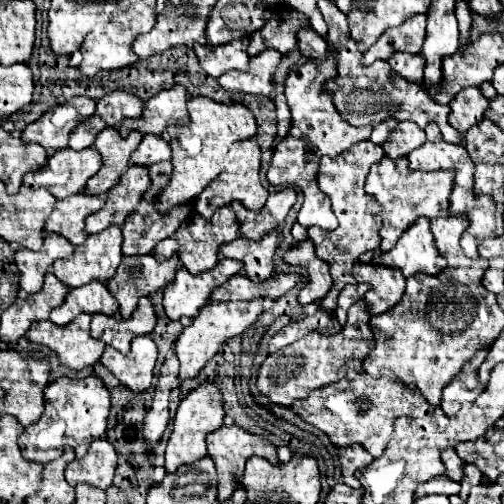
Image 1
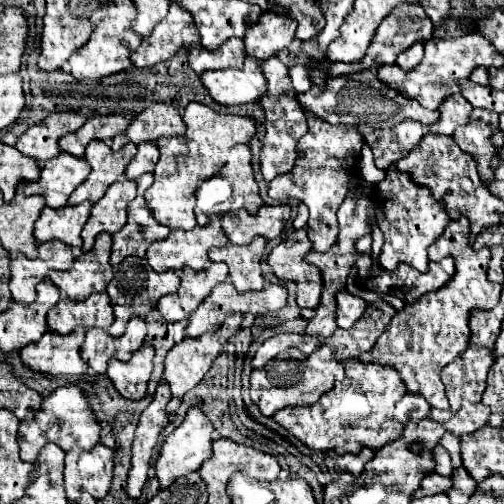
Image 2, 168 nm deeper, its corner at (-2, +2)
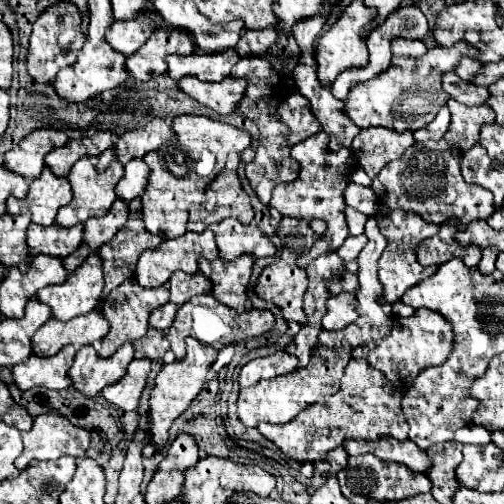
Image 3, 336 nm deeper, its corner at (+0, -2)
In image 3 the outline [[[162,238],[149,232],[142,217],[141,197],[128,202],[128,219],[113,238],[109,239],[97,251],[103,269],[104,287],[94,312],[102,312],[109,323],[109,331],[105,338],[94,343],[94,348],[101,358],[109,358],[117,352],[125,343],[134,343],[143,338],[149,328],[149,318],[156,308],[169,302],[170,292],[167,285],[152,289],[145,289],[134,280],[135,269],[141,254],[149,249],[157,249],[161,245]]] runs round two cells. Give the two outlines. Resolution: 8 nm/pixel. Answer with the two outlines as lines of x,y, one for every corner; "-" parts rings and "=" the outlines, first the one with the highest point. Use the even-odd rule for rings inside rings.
141,197
135,198
135,200
128,202
128,219
121,229
117,231
117,234
113,238
109,239
105,245
102,245
97,251
98,258
101,260
101,267
103,269
104,287
99,300
99,305
95,306
94,312
101,312
102,305
108,295
114,288
117,288
123,282
134,278
137,262
141,257
141,254
149,249
157,249
161,245
162,238
156,236
152,232
149,232
144,224
142,217
142,203
=
134,278
129,279
123,284
114,288
108,298
101,303
102,314
109,323
109,331
105,338
98,343
94,343
94,348
101,358
109,358
117,352
125,343
134,343
143,338
149,328
149,318
156,308
164,306
169,302
170,292
167,285
152,289
145,289
138,285

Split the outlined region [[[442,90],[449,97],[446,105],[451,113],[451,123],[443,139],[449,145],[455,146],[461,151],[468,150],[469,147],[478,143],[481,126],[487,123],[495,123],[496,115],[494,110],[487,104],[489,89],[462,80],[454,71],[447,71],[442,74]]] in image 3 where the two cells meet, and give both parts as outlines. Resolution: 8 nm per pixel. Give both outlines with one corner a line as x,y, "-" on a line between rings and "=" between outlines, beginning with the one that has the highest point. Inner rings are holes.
454,71
442,74
442,90
450,99
456,99
464,106
481,106
487,104
489,89
465,81
=
449,98
446,105
451,113
451,123
443,139
461,151
478,143
481,126
495,123
496,115
488,104
464,106
456,99

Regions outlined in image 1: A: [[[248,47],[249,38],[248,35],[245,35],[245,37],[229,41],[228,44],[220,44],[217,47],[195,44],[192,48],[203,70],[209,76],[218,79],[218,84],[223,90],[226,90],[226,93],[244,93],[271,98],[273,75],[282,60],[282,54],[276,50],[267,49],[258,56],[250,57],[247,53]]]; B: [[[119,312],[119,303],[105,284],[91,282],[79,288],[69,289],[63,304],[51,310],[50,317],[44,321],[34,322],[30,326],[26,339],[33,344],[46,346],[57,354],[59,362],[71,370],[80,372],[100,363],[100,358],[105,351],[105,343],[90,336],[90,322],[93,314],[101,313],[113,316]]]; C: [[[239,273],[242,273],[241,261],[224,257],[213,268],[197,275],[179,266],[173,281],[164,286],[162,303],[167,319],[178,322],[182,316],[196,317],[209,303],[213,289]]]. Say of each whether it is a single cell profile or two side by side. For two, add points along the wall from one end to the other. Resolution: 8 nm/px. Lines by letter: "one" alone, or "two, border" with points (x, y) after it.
A: two, border (250, 57), (244, 70), (227, 71), (218, 79)
B: two, border (91, 315), (82, 312), (64, 325), (58, 325), (47, 319)
C: one

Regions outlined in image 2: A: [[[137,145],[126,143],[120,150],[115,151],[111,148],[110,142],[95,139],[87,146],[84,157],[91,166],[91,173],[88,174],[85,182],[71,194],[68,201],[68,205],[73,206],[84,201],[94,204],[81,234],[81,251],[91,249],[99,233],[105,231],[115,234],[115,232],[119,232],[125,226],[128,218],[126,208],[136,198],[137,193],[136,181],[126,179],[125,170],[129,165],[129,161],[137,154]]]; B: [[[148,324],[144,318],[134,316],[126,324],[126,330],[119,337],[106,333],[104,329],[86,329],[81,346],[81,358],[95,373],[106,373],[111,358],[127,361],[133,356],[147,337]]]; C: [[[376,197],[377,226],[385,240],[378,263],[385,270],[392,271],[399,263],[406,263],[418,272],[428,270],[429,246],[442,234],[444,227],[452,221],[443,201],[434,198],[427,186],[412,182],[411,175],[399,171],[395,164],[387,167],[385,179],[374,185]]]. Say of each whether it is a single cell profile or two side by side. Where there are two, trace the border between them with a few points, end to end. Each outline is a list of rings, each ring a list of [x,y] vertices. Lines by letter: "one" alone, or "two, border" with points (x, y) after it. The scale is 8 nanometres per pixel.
A: two, border (126, 179), (115, 181), (94, 205)
B: one
C: one

